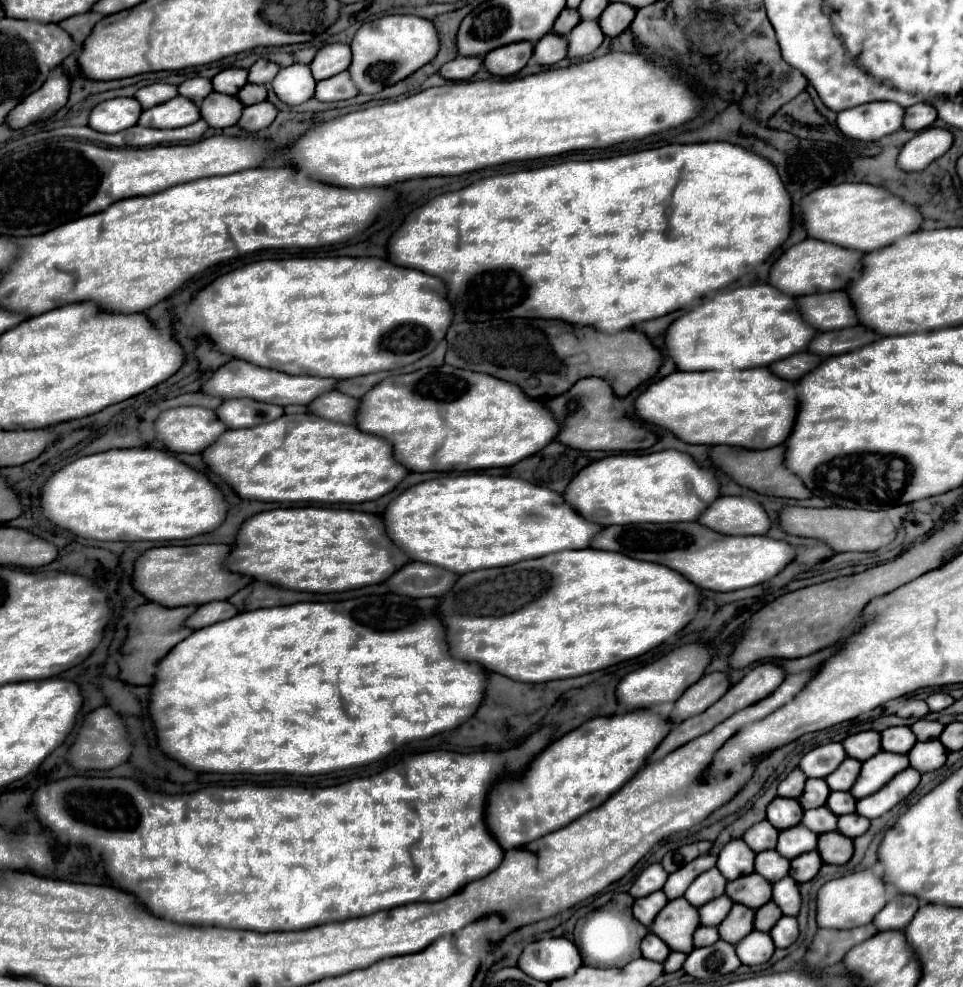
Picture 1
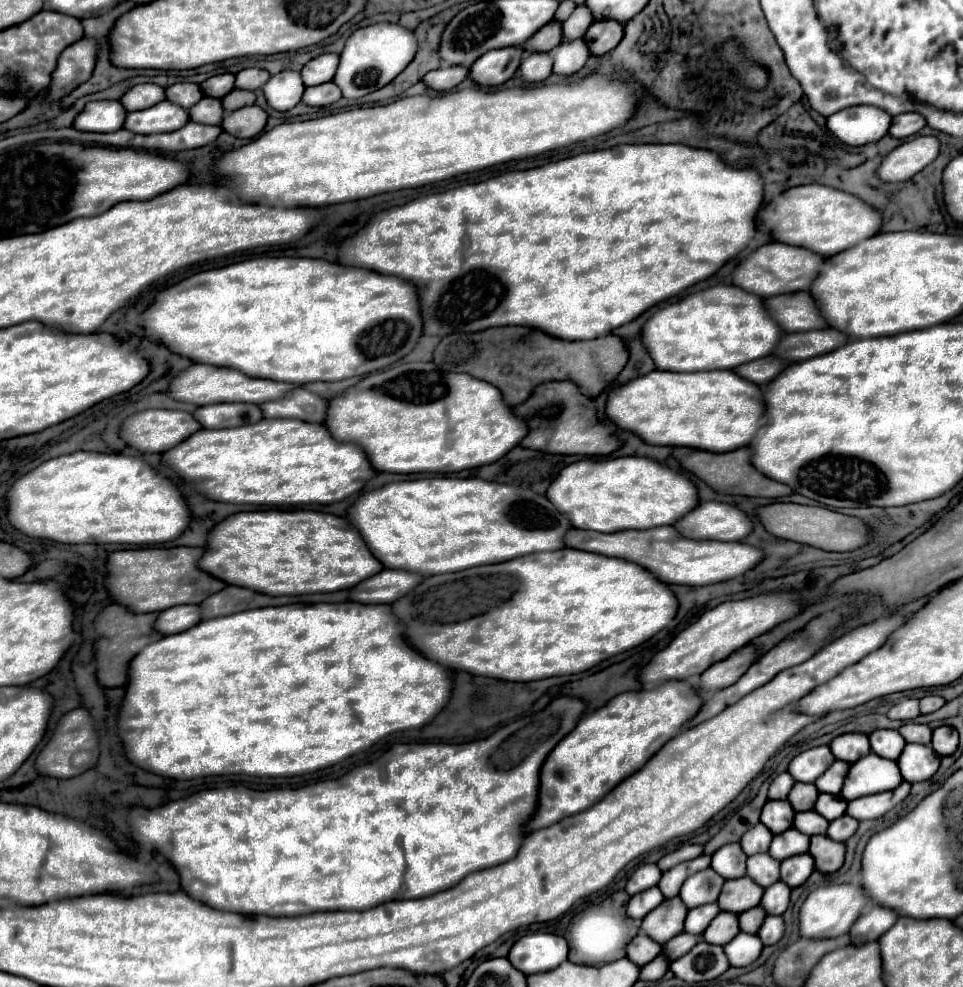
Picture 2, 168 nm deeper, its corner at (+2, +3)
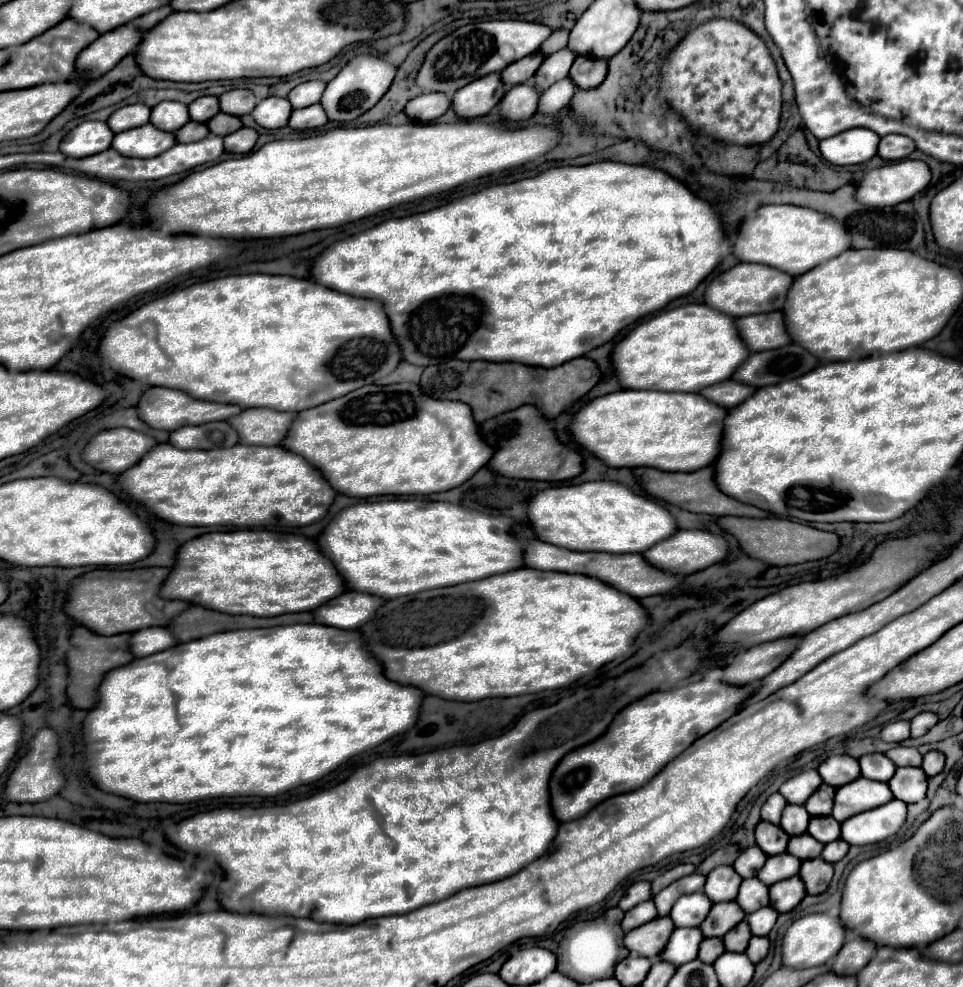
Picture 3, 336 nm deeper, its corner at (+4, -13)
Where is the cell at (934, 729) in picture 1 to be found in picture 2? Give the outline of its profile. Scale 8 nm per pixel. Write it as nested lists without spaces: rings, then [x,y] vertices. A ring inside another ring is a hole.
[[[904,724],[898,730],[906,742],[918,742],[918,744],[930,744],[932,740],[932,728],[928,724]]]

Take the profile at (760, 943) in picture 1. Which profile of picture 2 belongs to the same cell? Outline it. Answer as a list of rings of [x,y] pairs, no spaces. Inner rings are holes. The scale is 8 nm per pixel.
[[[740,932],[730,944],[724,946],[724,952],[732,966],[748,966],[760,956],[762,948],[764,944],[758,940],[758,936]]]

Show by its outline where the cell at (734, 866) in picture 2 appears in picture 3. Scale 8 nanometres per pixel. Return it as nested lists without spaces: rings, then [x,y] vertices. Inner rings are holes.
[[[718,866],[706,876],[706,884],[702,890],[714,904],[732,902],[738,896],[740,882],[742,878],[736,876],[732,866]]]

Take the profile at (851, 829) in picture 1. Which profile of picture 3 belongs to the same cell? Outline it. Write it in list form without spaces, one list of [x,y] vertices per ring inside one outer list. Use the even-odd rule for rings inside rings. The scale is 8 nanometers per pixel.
[[[834,840],[834,842],[830,842],[830,844],[824,846],[822,858],[824,858],[826,862],[834,864],[834,862],[838,862],[838,860],[842,860],[842,858],[846,856],[848,848],[850,848],[850,846],[848,846],[844,840]]]

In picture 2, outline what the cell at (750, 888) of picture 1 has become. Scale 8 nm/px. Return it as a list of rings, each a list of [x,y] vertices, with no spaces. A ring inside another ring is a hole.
[[[748,876],[726,880],[724,888],[720,892],[718,904],[726,912],[740,914],[740,912],[746,912],[746,910],[758,906],[762,900],[762,892],[764,892],[764,888],[754,884],[754,880],[750,880]]]

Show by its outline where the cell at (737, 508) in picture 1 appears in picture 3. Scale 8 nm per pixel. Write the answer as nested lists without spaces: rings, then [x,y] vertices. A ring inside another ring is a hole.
[[[678,530],[668,540],[642,552],[656,568],[668,568],[668,572],[694,574],[728,556],[728,544],[724,538],[706,530]]]

